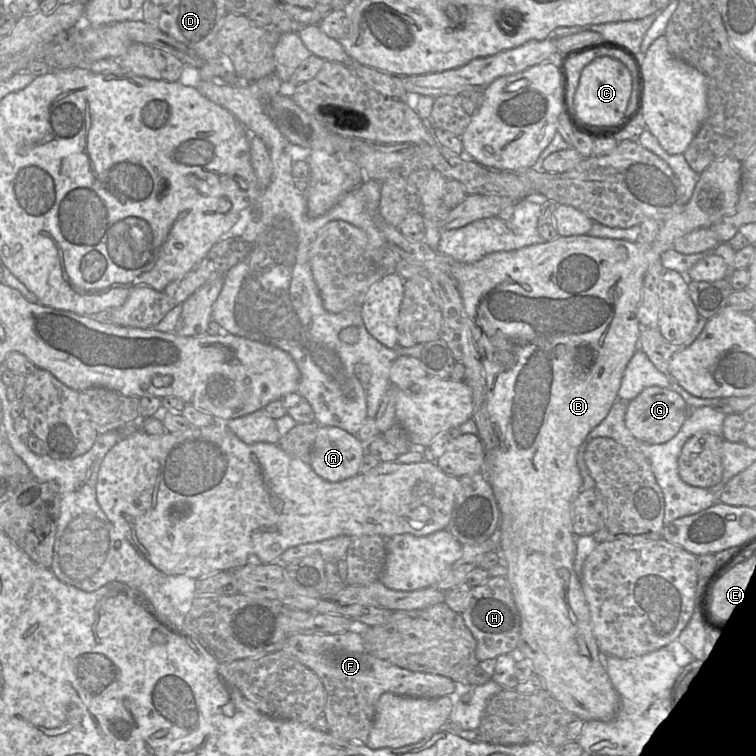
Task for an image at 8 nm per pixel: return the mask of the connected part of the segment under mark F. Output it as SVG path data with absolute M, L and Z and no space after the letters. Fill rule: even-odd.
M355 632L295 634L286 640L281 651L292 656L319 677L326 690L326 702L323 713L328 724L327 732L347 741L355 741L362 744L367 742L374 723L377 702L380 696L386 692L415 698L439 698L455 692L455 684L448 677L414 672L374 656L366 649L362 636Z

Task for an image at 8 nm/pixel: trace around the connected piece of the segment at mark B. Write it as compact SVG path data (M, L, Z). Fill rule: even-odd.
M724 157L713 161L700 174L689 202L661 223L659 232L651 243L598 238L590 235L559 236L553 241L526 246L518 250L490 253L479 261L470 264L452 262L451 277L456 282L460 292L473 339L481 356L487 386L487 410L498 440L497 446L486 453L483 467L479 473L482 473L490 483L500 511L498 529L500 532L501 561L505 562L506 580L521 618L518 648L530 660L533 673L542 679L544 689L550 692L564 709L585 722L612 720L619 710L619 696L605 668L605 656L599 651L593 635L590 610L581 582L574 570L576 537L572 531L573 509L574 502L582 491L582 477L577 466L577 454L588 434L605 419L618 399L618 391L625 369L636 351L640 350L641 325L638 320L638 306L648 267L651 263L661 259L662 254L667 250L673 249L678 238L699 228L709 228L734 211L740 194L741 173L742 162L735 158Z

